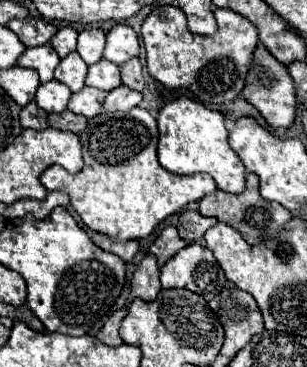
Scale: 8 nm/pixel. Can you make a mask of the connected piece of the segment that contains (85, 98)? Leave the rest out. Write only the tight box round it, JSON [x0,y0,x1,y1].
[69,87,105,117]

